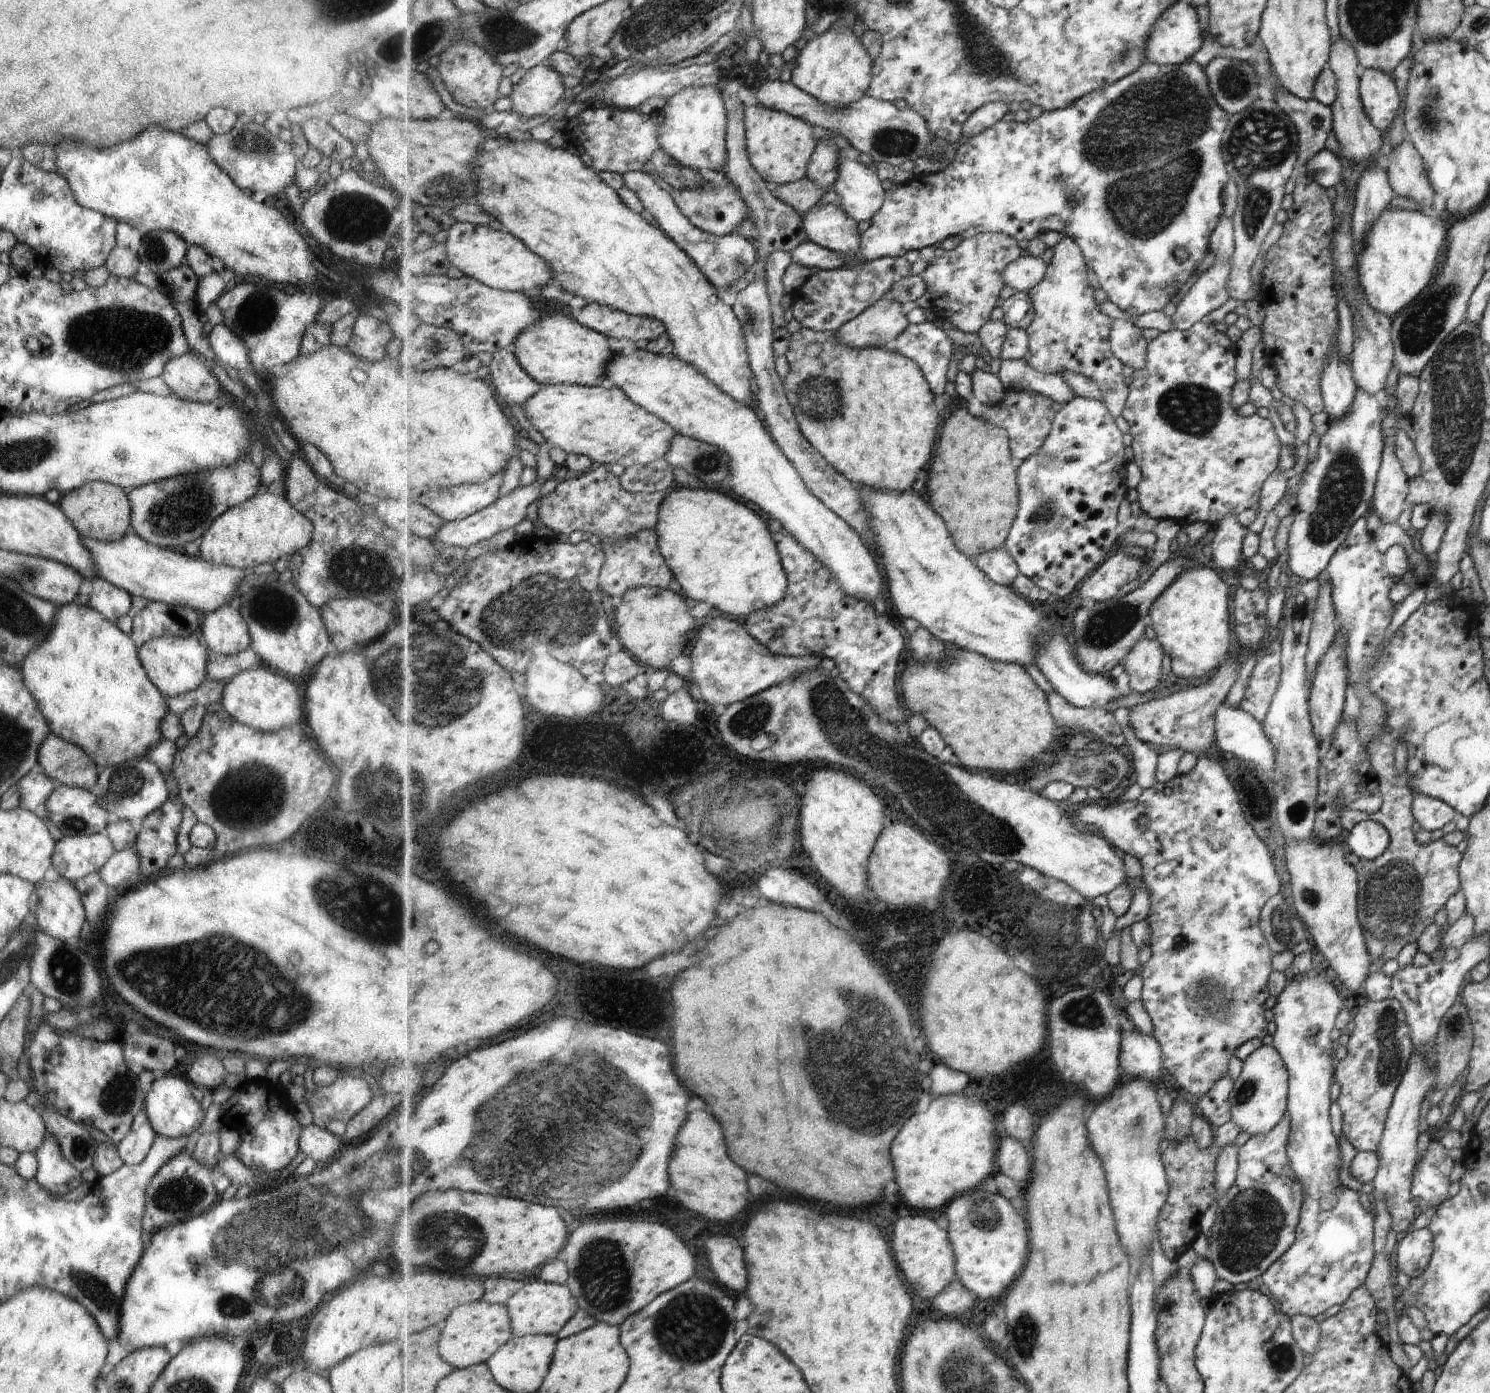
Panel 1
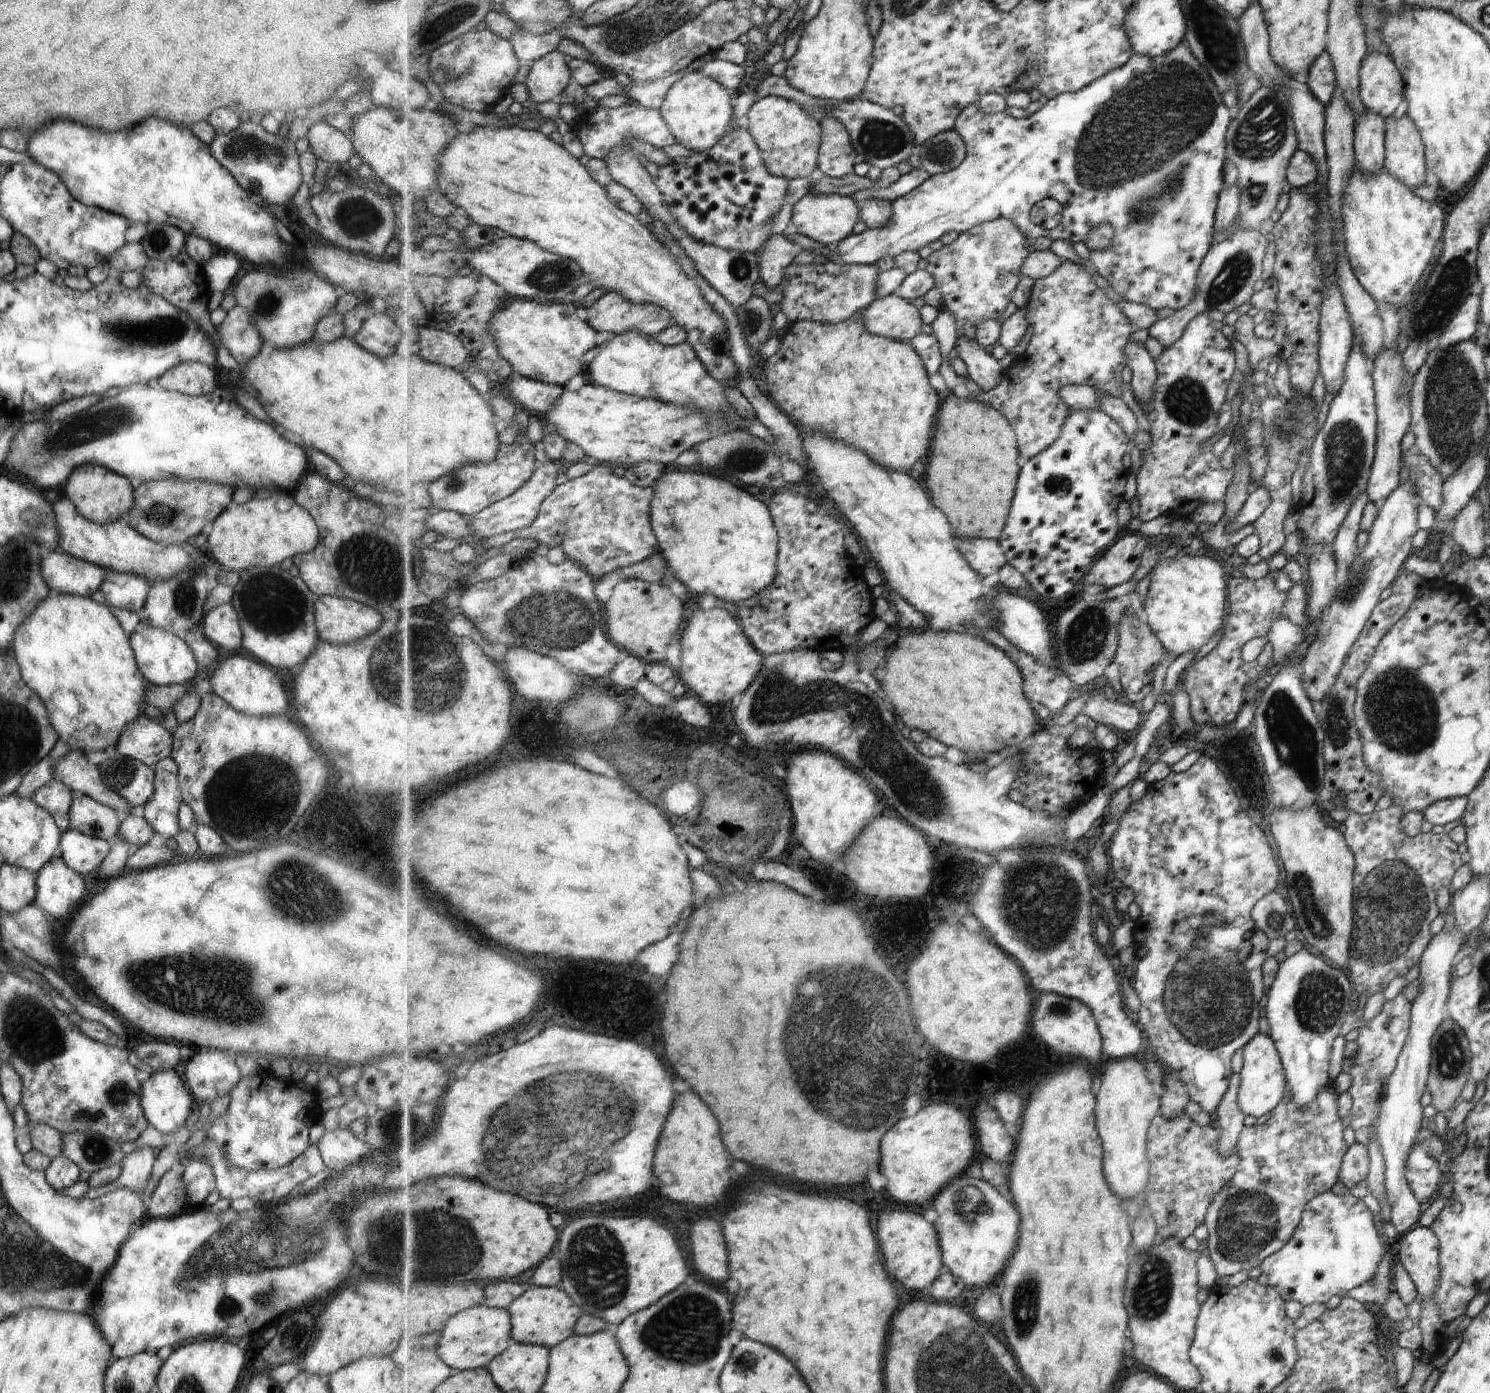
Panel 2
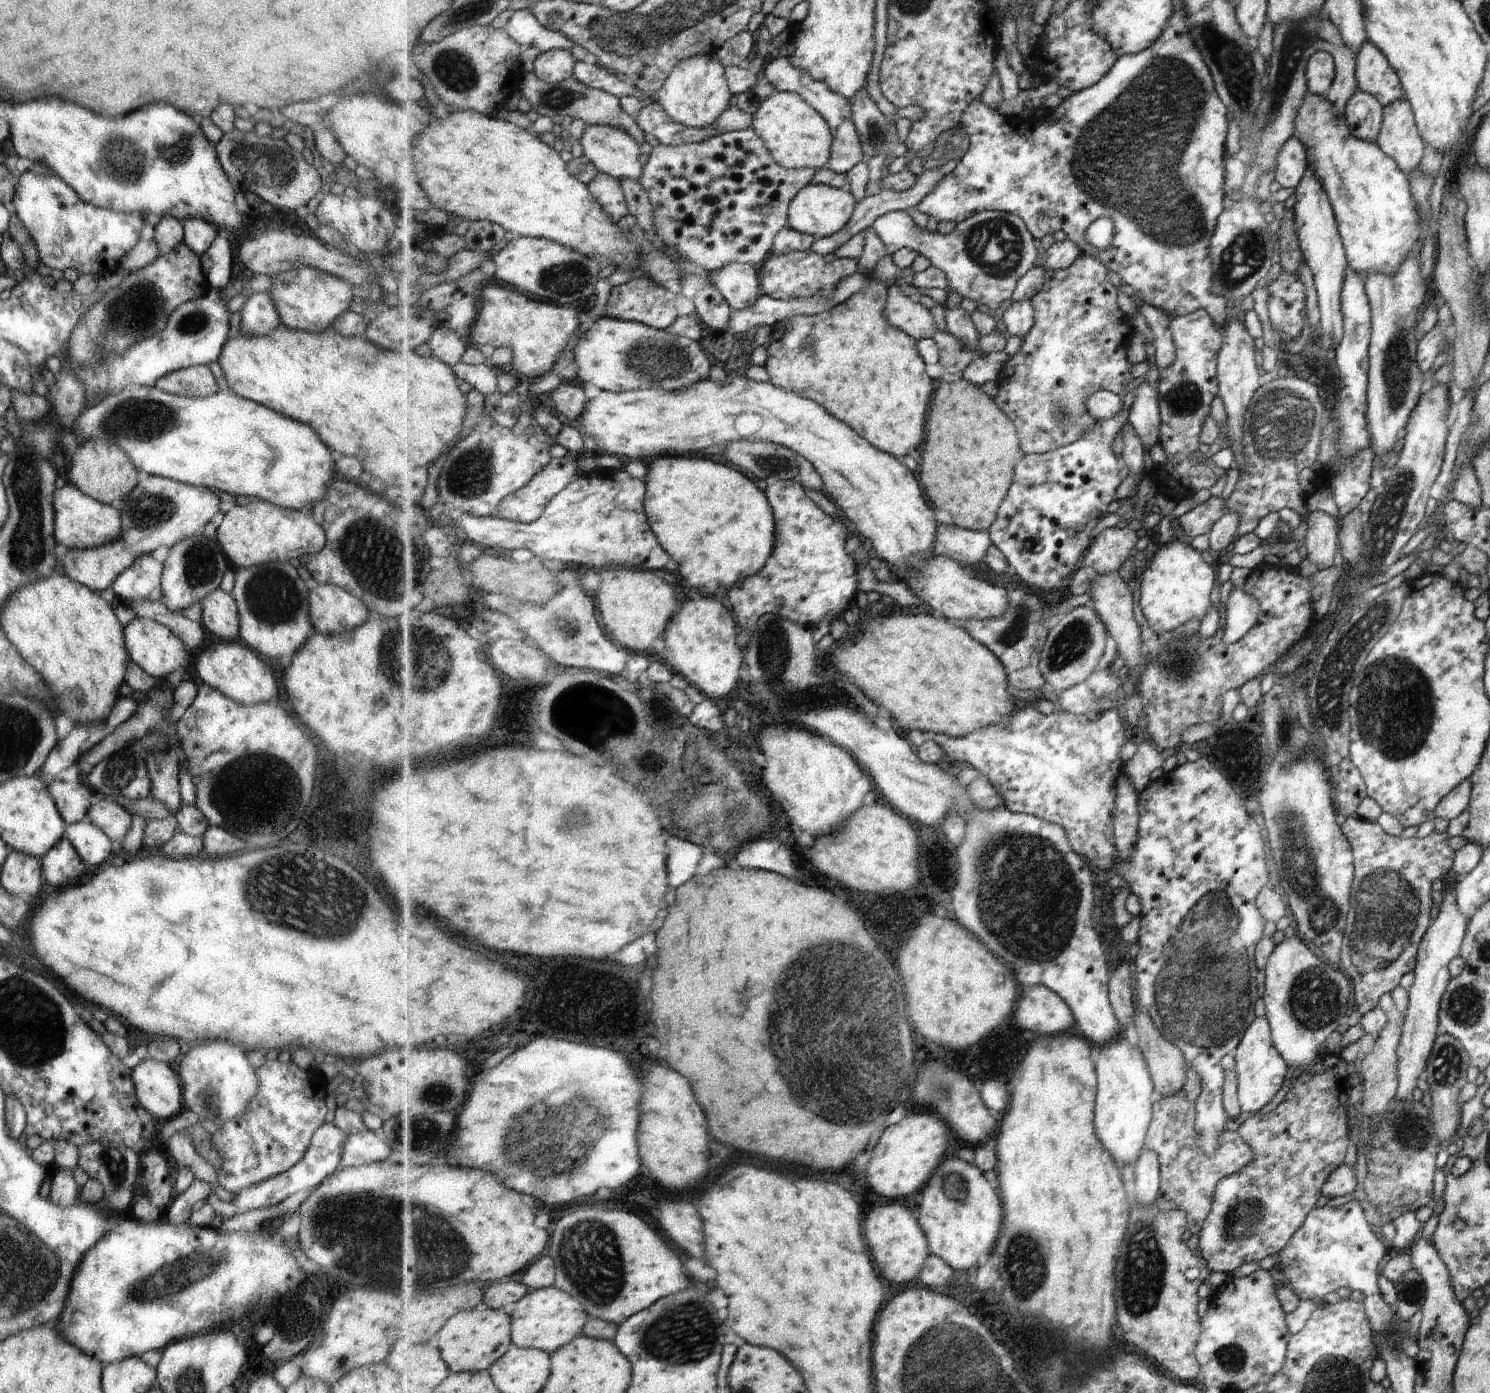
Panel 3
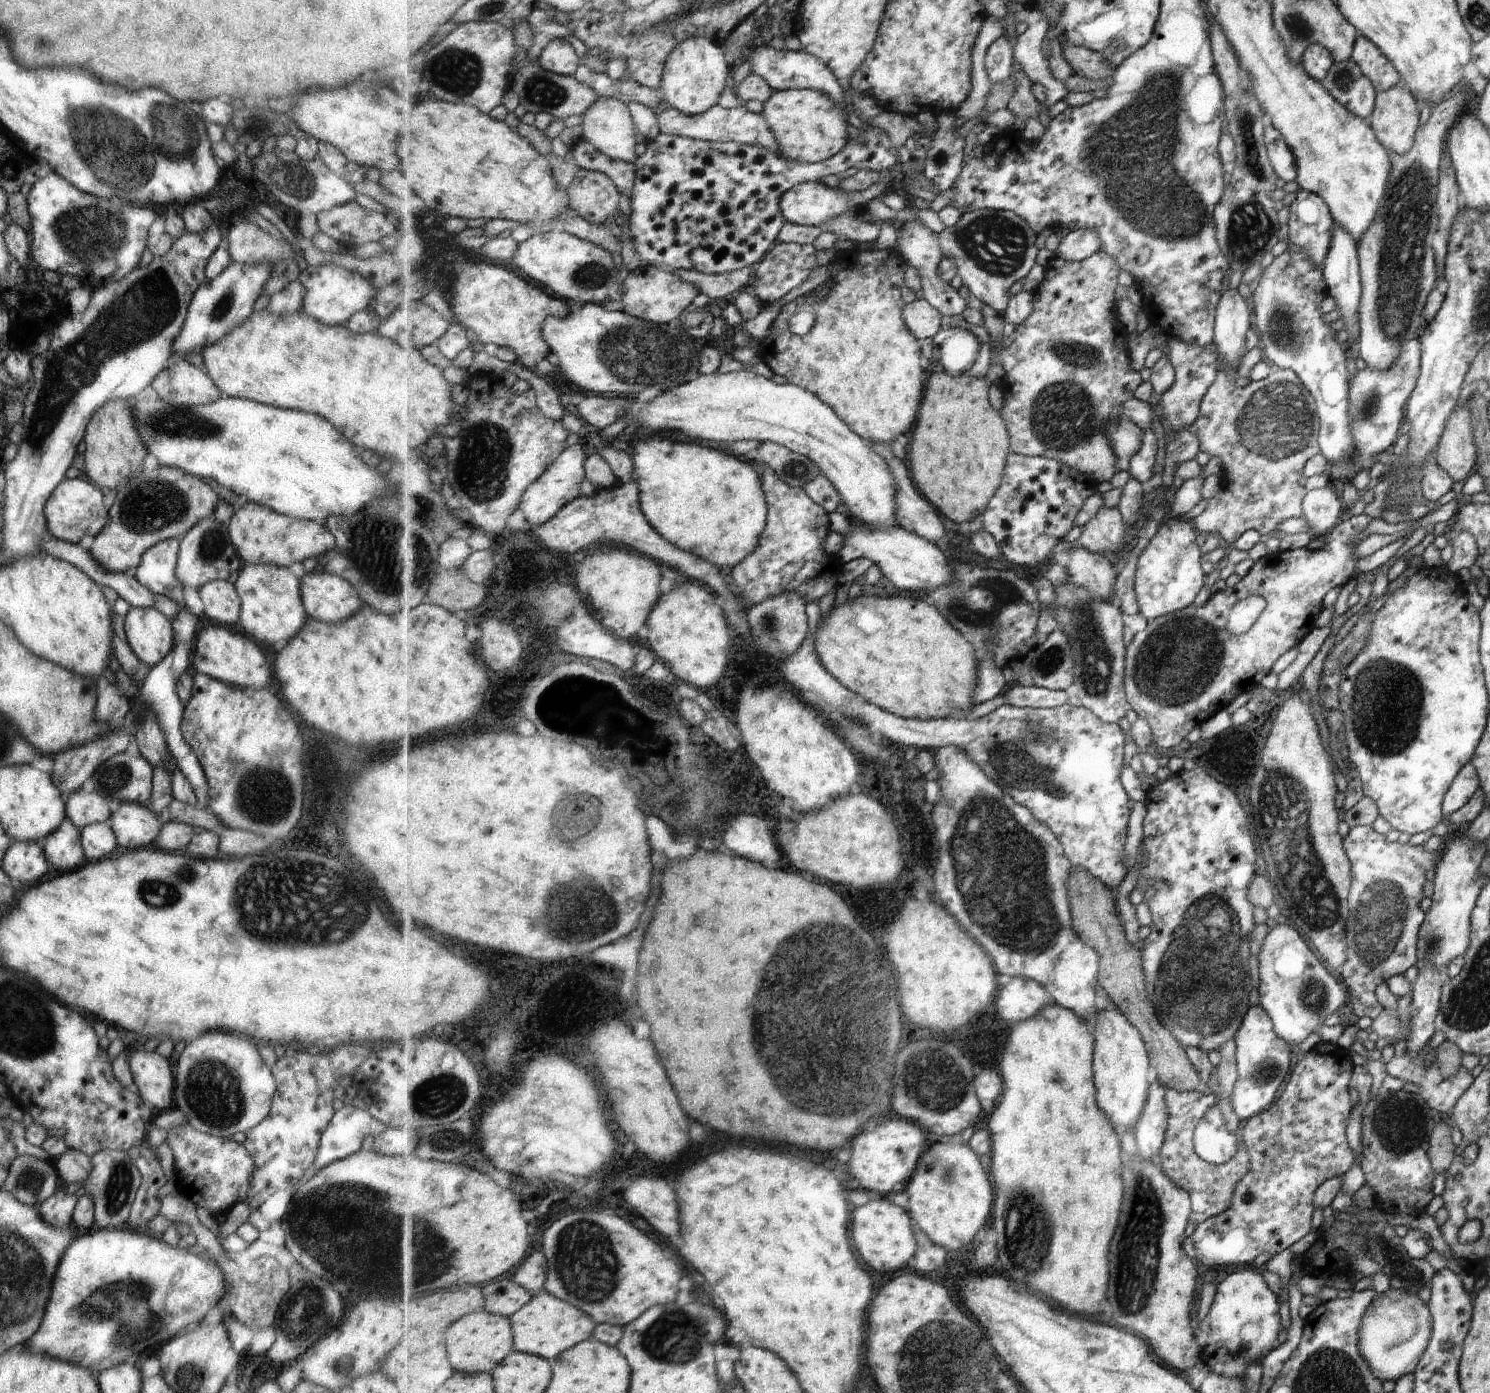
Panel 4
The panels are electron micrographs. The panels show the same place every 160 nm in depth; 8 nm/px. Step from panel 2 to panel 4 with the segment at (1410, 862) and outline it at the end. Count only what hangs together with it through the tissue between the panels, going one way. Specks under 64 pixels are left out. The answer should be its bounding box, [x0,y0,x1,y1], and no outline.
[1336,826,1442,1019]

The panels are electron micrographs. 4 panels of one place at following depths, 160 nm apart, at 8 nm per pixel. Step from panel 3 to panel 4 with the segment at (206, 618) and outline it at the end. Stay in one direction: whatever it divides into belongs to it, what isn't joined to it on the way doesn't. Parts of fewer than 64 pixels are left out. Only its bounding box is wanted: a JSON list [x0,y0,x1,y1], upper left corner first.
[199,580,241,625]

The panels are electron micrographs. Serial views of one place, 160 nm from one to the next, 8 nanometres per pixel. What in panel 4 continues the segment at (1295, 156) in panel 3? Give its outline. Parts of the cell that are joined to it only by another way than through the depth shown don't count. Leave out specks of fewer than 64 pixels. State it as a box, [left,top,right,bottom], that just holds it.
[1264,123,1297,183]

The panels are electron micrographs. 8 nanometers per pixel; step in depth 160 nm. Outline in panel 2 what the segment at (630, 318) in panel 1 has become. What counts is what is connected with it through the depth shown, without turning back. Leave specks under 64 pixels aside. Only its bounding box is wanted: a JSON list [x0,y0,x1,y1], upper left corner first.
[580,291,674,338]

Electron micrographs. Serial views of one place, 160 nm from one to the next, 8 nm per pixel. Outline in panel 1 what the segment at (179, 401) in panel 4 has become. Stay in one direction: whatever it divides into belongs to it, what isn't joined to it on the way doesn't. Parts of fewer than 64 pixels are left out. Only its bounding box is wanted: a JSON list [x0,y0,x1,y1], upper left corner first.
[161,350,228,402]

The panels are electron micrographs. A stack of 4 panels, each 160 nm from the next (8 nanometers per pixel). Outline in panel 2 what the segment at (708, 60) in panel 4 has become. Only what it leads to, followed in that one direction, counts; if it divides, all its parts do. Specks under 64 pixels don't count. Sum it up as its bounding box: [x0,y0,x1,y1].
[661,70,735,153]

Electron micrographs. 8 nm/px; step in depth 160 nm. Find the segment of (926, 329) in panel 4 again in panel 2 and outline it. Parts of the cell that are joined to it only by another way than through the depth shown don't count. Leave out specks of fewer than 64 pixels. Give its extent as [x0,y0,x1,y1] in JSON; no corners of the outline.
[865,294,924,343]

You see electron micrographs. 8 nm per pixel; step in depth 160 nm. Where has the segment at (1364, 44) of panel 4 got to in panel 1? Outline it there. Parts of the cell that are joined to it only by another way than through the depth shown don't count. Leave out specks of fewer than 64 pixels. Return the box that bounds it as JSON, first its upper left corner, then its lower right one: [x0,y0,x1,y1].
[1359,68,1401,132]

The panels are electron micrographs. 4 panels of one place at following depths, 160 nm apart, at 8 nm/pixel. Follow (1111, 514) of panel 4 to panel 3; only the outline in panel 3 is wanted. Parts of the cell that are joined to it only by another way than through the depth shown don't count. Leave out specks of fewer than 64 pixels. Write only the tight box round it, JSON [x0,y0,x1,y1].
[1084,525,1140,575]

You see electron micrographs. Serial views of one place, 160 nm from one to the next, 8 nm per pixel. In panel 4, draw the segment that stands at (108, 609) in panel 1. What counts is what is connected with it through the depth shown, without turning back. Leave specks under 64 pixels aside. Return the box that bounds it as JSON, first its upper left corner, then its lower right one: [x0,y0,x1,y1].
[134,537,185,604]

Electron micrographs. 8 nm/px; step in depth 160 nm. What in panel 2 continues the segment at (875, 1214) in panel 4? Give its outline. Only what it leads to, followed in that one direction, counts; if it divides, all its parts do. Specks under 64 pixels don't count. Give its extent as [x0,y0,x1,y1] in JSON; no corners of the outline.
[877,1208,948,1291]

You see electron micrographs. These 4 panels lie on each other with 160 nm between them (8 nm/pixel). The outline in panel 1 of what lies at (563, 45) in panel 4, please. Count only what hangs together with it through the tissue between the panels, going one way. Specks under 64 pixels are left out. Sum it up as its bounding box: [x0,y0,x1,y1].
[509,63,566,118]

